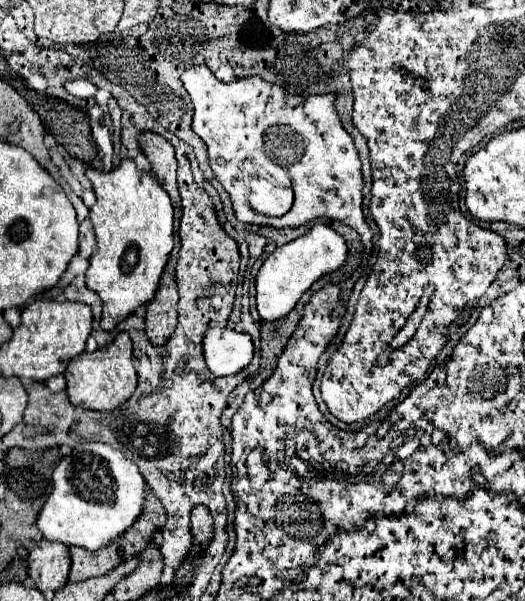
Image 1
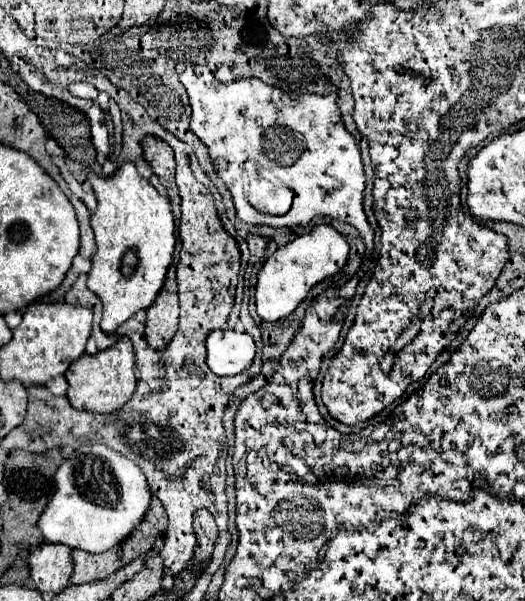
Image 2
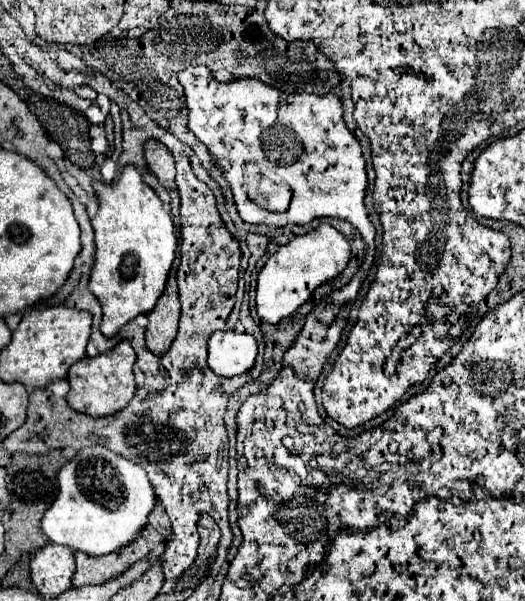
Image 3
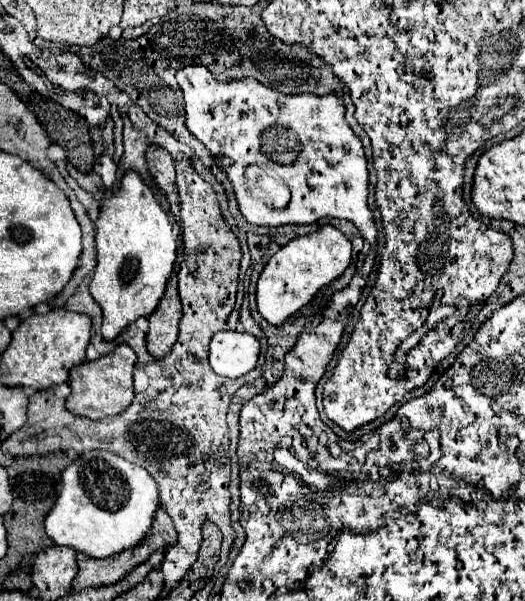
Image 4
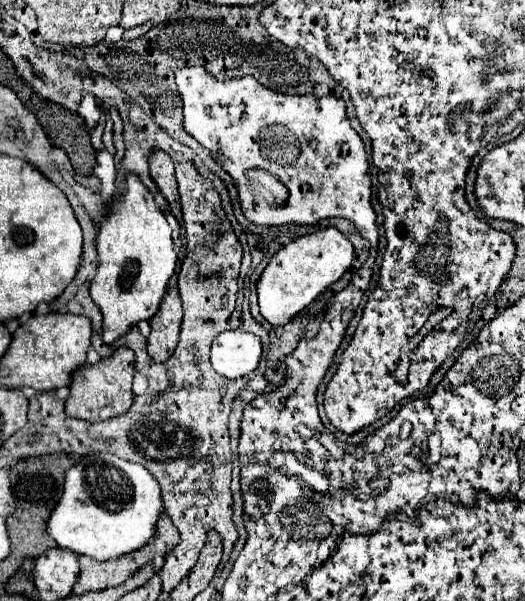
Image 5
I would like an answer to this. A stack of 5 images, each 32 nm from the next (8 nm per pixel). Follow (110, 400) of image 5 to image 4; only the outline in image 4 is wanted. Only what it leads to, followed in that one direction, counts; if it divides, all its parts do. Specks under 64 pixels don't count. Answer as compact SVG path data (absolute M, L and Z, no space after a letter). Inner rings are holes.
M118 344L114 352L100 356L94 362L84 360L70 372L68 384L72 392L66 398L66 408L78 416L86 416L92 420L116 416L118 412L128 408L134 398L134 380L132 380L134 364L136 364L136 354L128 344Z

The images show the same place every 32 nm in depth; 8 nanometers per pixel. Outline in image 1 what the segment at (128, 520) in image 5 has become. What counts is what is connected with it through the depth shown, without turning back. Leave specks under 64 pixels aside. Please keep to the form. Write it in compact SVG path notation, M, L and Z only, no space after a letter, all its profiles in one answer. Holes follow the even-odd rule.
M82 442L68 456L60 458L52 472L52 484L54 488L36 520L36 526L46 540L62 542L66 546L82 546L86 550L98 550L112 542L116 536L124 534L142 512L144 478L138 466L104 442Z

